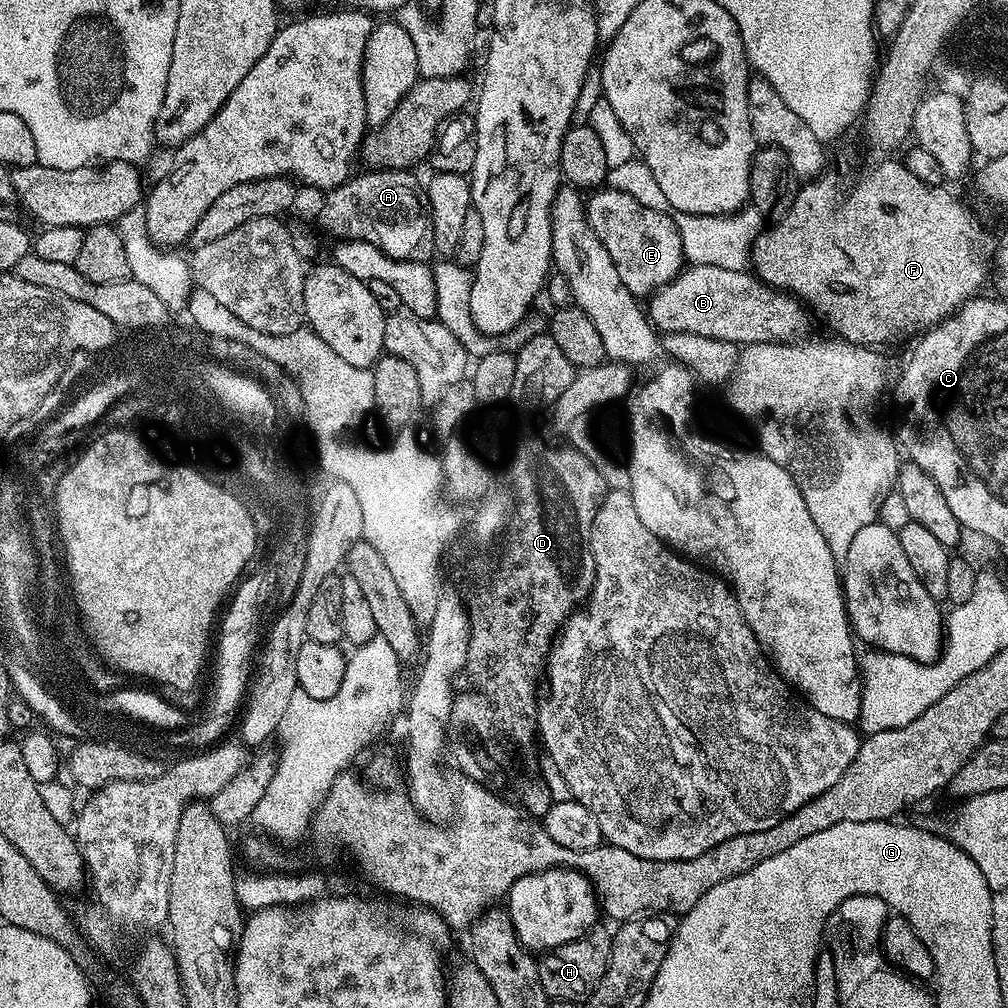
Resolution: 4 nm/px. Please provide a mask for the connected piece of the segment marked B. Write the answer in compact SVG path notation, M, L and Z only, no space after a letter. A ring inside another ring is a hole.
M712 264L688 266L651 296L646 315L652 327L664 334L688 332L747 346L791 343L800 330L801 303L790 294L768 287L748 270L734 271Z

